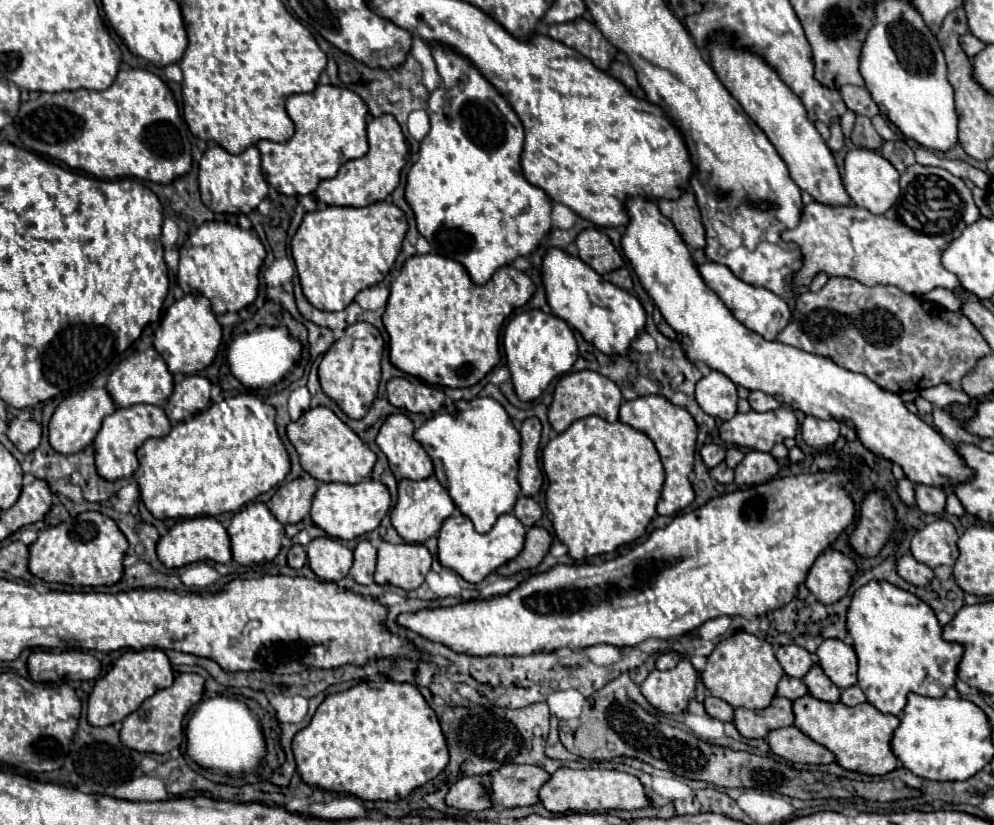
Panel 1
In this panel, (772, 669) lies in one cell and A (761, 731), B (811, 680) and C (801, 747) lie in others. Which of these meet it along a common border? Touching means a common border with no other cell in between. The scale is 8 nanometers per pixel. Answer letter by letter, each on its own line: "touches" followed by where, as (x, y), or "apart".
A: touches (755, 709)
B: apart
C: apart

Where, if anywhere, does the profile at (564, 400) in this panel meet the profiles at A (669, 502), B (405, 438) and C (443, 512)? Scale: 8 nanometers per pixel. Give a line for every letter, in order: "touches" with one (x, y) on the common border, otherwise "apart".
A: touches (618, 410)
B: apart
C: apart

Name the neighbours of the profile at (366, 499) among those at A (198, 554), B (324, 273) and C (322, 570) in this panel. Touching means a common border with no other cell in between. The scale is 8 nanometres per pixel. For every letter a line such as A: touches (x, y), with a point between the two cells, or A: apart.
A: apart
B: apart
C: touches (337, 539)

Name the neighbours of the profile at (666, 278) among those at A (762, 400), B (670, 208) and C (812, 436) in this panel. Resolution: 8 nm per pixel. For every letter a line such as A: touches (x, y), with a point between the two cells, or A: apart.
A: touches (768, 395)
B: touches (672, 225)
C: touches (823, 419)

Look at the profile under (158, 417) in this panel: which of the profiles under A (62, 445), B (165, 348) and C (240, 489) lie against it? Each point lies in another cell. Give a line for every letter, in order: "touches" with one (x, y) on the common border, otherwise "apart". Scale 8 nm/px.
A: touches (102, 422)
B: apart
C: touches (144, 442)

